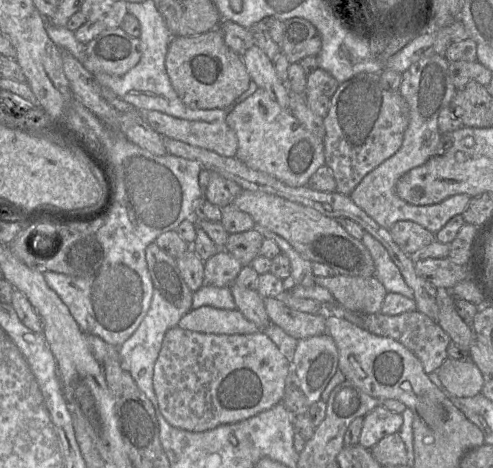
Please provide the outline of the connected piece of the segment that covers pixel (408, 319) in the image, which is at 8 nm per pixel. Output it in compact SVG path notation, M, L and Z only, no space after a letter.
M418 310L394 316L384 315L381 312L364 315L362 328L375 335L392 338L404 345L421 361L427 375L436 371L448 358L447 347L451 338L435 321Z

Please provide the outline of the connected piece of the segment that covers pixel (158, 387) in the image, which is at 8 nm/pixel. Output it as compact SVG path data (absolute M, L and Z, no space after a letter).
M175 326L164 336L153 371L153 387L162 415L172 426L191 432L203 432L266 411L282 401L292 383L291 361L263 331L206 334Z

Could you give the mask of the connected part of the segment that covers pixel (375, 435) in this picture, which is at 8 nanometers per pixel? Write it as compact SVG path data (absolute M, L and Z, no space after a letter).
M380 404L363 417L359 444L370 450L382 438L399 432L402 424L401 414L392 412Z

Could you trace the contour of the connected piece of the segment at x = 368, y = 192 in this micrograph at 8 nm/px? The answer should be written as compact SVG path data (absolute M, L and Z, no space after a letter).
M473 39L458 40L448 46L445 56L435 53L413 63L402 73L399 92L406 100L410 111L409 124L402 145L394 155L369 172L349 196L356 206L383 228L390 229L397 221L412 221L436 234L452 217L462 214L467 208L471 200L467 194L448 197L438 204L425 206L409 204L397 195L396 183L406 172L423 165L435 155L443 154L438 116L443 108L450 106L457 91L449 76L449 62L475 62L476 51L477 43Z

